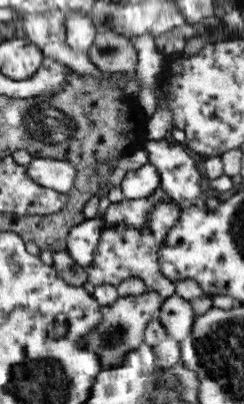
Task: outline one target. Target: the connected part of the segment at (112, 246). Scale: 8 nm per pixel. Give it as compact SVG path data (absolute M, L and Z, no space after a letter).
M171 198L157 200L145 217L145 228L134 227L127 223L108 225L101 231L97 247L93 250L93 261L86 267L88 281L97 285L119 285L128 277L139 277L145 281L149 291L157 293L161 298L169 298L176 294L175 283L159 273L158 245L164 241L169 229L178 223L180 210Z

